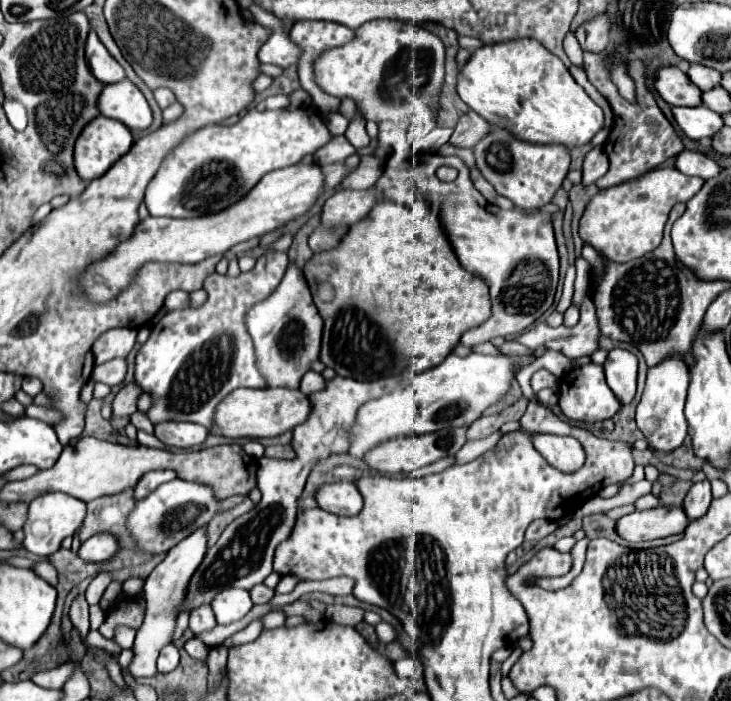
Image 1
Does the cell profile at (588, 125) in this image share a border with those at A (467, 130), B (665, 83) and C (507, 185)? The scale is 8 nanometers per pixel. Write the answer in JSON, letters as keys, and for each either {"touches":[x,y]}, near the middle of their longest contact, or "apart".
{"A":{"touches":[481,116]},"B":"apart","C":{"touches":[527,141]}}

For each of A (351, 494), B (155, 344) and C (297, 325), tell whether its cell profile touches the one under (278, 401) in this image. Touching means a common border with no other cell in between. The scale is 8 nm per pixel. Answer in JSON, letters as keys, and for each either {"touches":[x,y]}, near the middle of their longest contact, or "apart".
{"A":"apart","B":{"touches":[228,395]},"C":{"touches":[282,386]}}

